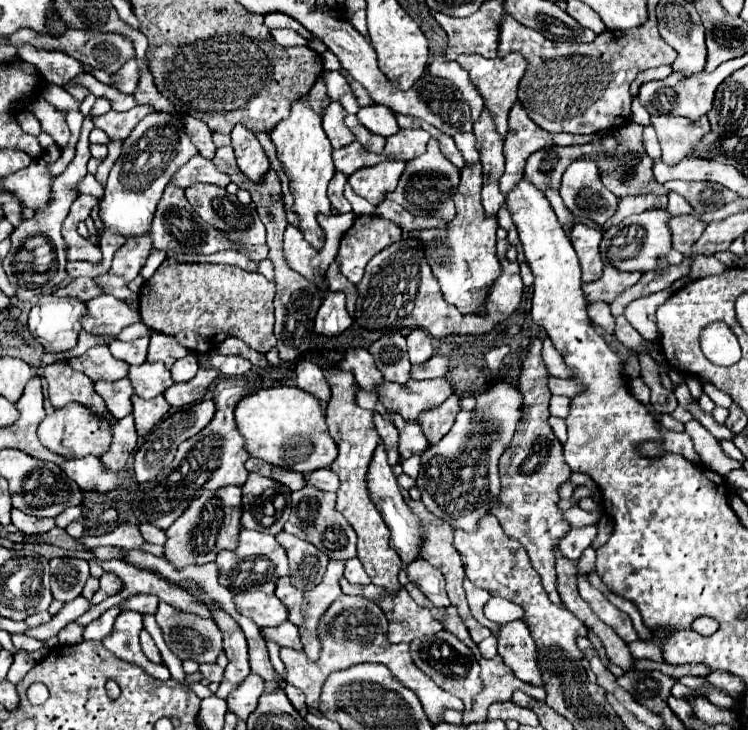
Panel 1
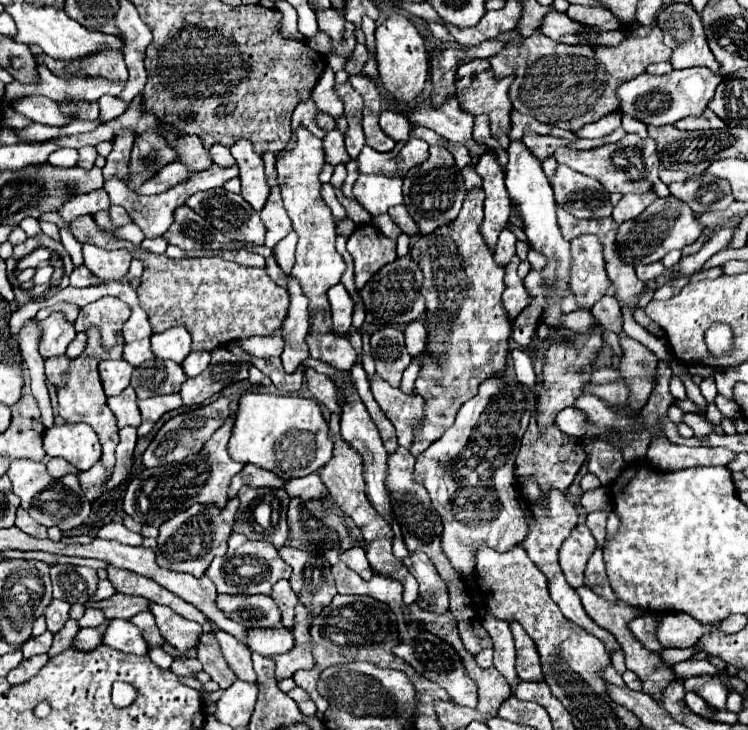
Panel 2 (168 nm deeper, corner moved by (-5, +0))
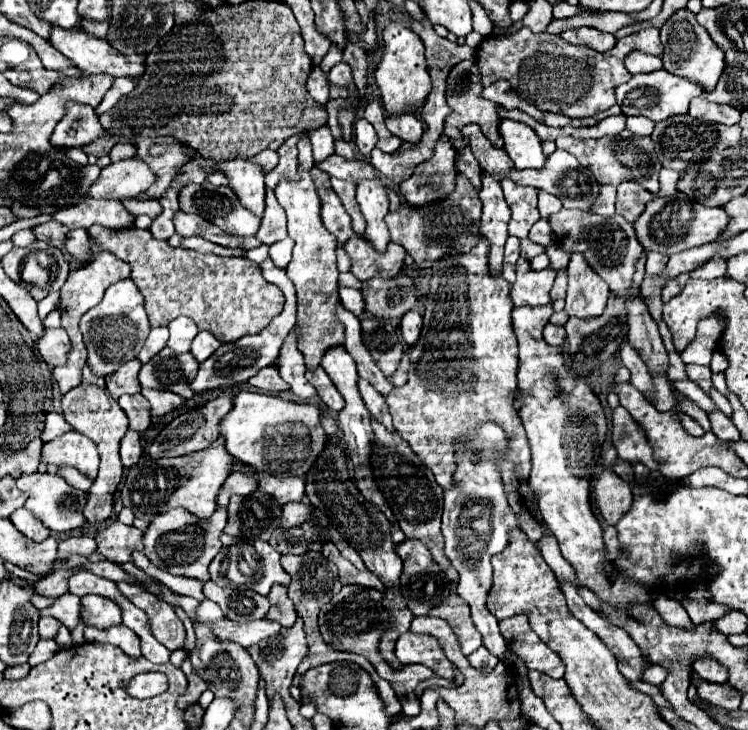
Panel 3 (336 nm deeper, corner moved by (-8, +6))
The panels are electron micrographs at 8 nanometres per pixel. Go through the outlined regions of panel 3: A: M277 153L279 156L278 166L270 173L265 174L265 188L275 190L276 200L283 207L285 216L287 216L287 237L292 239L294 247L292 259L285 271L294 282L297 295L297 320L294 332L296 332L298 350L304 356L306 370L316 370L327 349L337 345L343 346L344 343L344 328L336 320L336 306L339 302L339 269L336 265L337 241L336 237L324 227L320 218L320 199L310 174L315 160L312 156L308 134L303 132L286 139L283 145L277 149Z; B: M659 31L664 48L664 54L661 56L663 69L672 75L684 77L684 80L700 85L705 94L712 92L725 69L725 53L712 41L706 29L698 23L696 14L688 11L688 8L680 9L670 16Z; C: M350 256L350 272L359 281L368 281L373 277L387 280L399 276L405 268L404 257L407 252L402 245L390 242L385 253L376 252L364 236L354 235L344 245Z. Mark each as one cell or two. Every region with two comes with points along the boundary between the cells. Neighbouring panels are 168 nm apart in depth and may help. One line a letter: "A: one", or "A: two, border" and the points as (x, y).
A: two, border (306, 133), (302, 134), (296, 143), (298, 176), (295, 179), (282, 179), (275, 189)
B: one
C: one

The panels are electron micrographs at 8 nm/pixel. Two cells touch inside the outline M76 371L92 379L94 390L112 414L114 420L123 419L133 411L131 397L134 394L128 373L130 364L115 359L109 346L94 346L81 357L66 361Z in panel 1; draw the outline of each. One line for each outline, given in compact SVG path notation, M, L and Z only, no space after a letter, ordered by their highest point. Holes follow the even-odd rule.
M94 346L81 357L66 361L76 371L88 375L94 382L113 382L128 376L130 364L115 359L109 346Z
M128 376L113 382L95 382L94 390L107 407L107 412L112 414L114 420L123 419L133 411L131 397L134 394Z

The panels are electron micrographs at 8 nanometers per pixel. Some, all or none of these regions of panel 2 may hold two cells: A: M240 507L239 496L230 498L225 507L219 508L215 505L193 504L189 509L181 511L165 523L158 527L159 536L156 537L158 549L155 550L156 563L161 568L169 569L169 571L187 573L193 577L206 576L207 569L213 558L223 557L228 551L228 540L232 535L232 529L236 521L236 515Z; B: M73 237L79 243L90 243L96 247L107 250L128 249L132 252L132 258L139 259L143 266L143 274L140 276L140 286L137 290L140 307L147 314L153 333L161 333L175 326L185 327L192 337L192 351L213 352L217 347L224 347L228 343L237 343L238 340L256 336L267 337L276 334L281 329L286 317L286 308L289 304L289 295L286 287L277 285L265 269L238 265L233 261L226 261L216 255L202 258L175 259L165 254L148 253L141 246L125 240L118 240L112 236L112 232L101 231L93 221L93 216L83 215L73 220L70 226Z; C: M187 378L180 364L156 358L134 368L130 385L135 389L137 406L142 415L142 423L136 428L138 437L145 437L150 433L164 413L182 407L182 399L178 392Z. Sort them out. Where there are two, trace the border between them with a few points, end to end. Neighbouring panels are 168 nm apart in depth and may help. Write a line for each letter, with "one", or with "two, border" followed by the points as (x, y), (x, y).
A: one
B: one
C: two, border (177, 393), (171, 392), (137, 398)

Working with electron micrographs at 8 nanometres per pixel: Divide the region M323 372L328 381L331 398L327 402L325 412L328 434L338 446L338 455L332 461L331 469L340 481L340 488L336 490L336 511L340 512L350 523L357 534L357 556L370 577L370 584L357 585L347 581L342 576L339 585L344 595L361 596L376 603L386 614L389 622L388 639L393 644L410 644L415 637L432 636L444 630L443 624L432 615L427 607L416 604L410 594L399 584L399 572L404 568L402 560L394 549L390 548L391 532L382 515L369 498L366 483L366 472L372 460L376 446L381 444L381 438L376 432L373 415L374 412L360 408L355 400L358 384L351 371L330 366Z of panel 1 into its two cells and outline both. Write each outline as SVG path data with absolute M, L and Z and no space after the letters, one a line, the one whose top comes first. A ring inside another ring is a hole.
M330 367L331 369L324 368L323 372L331 390L330 402L326 403L325 412L327 430L338 446L338 455L329 466L340 481L340 488L335 492L336 511L346 518L357 534L357 556L370 577L370 582L389 591L389 594L393 594L401 589L399 572L404 566L398 553L390 548L390 529L372 504L366 483L366 472L368 472L372 454L376 446L382 443L374 426L374 412L357 405L355 395L358 384L355 382L353 373Z
M342 576L339 580L339 585L344 595L361 596L376 603L382 612L386 614L389 622L388 639L393 644L410 644L415 637L432 636L444 630L443 624L432 615L432 612L427 607L416 604L410 598L410 594L405 589L401 588L398 592L389 594L389 591L372 583L368 585L357 585L347 581L346 577Z

